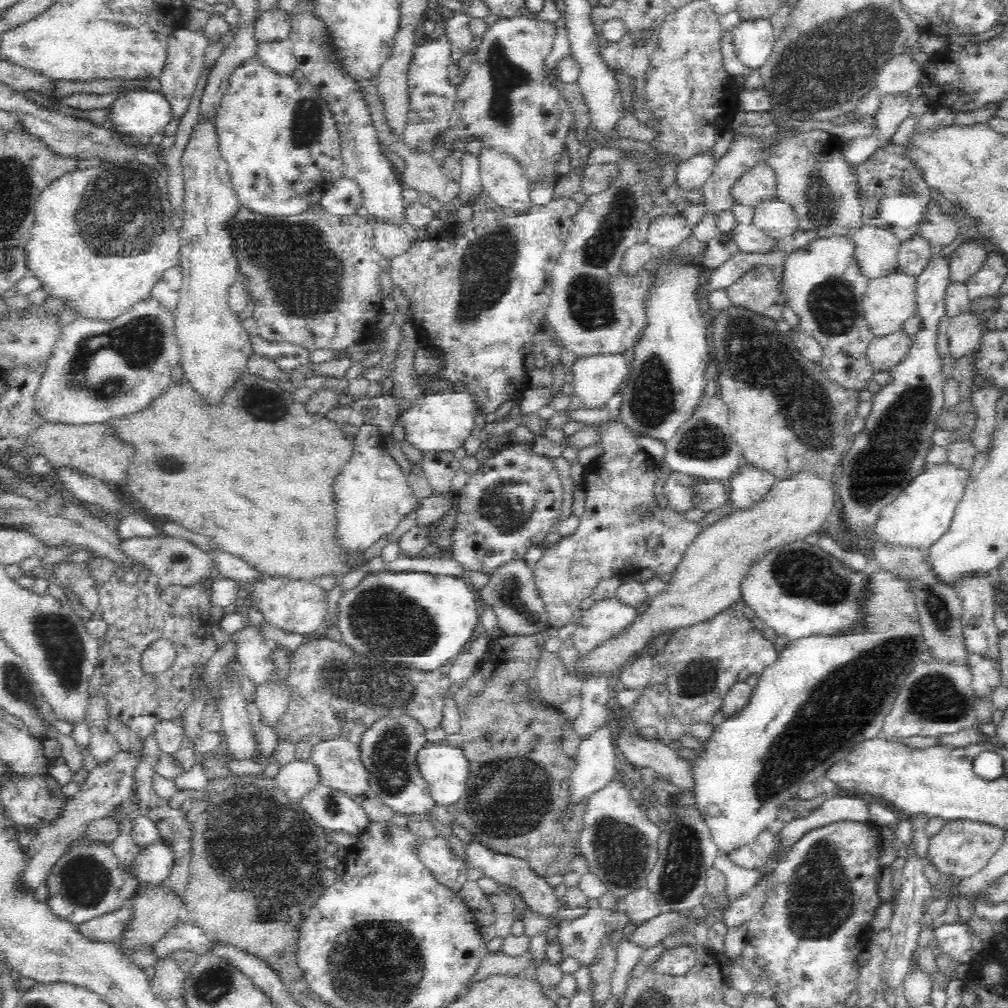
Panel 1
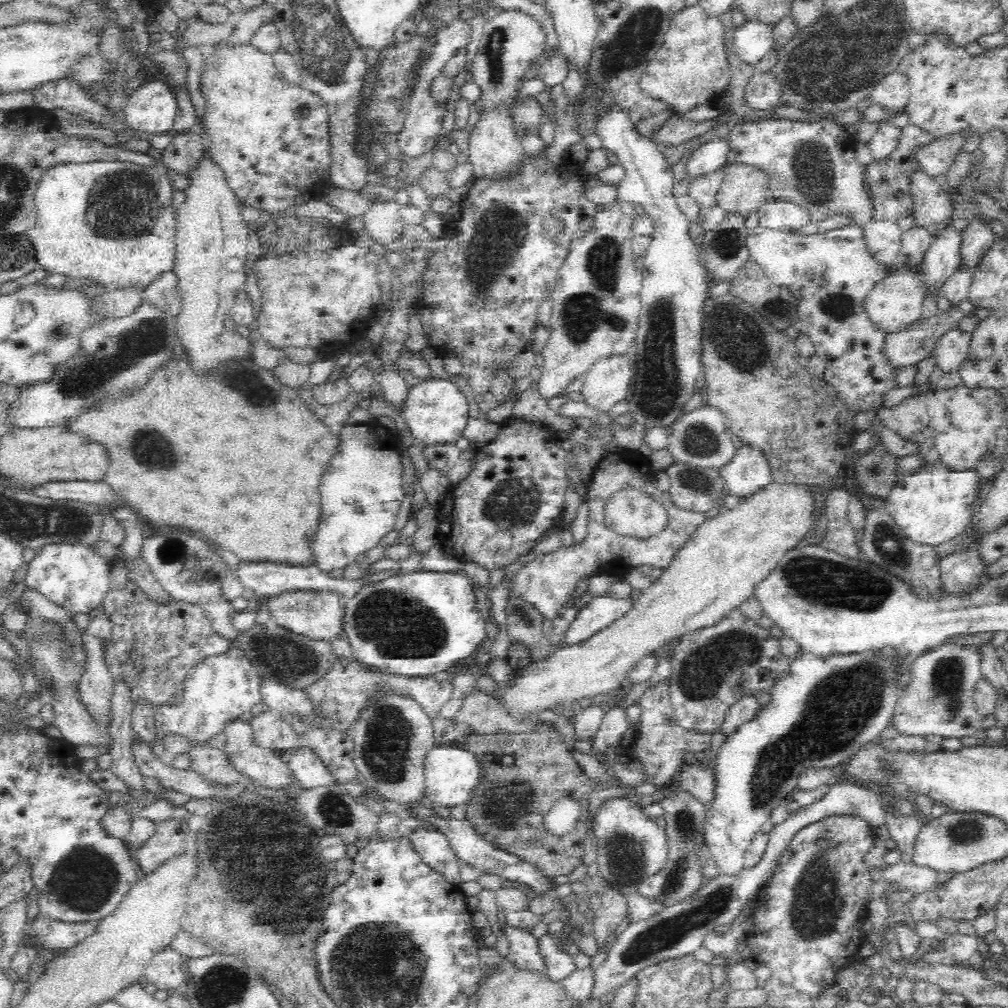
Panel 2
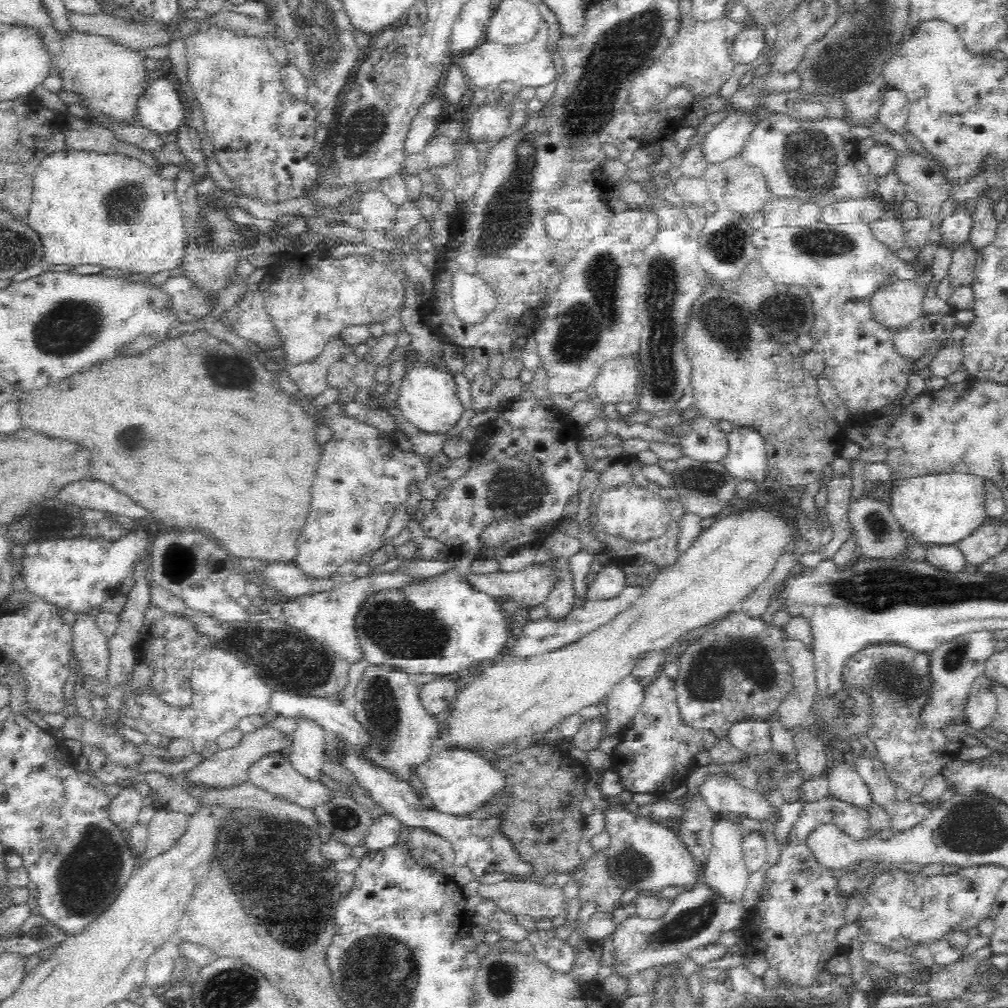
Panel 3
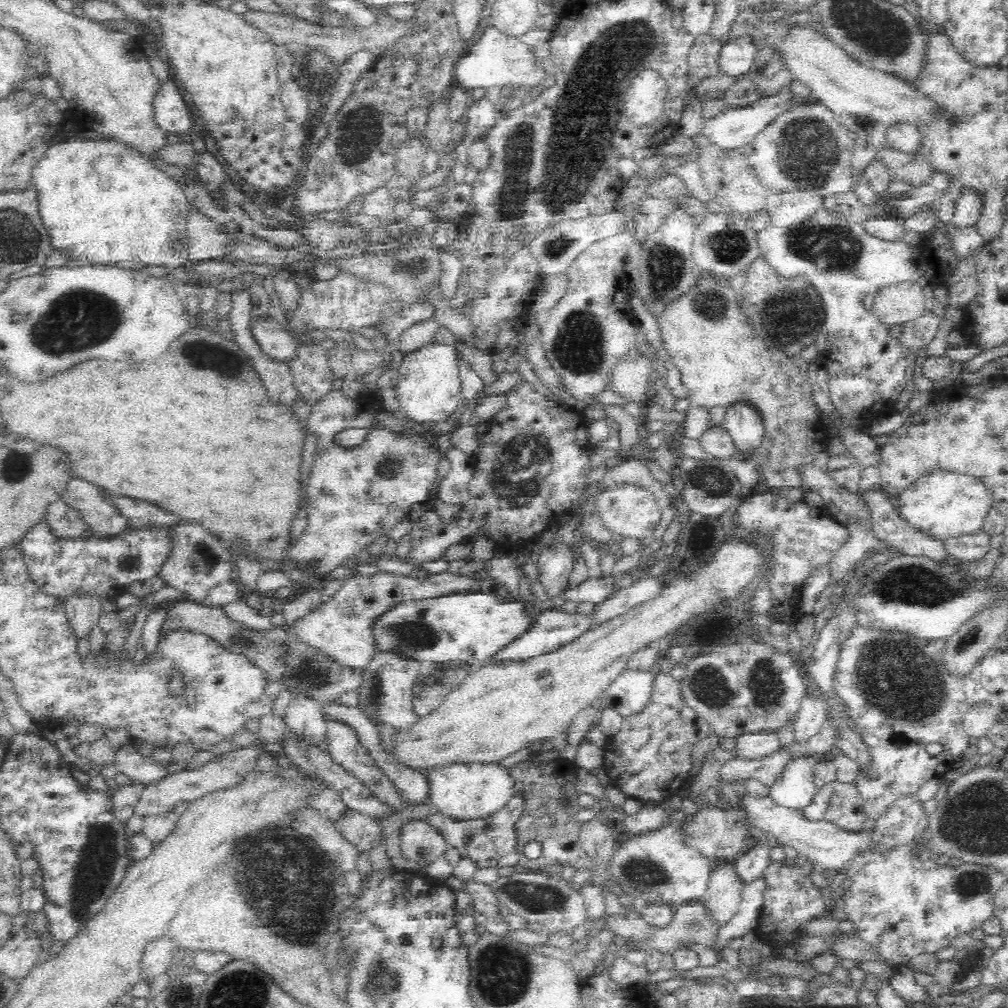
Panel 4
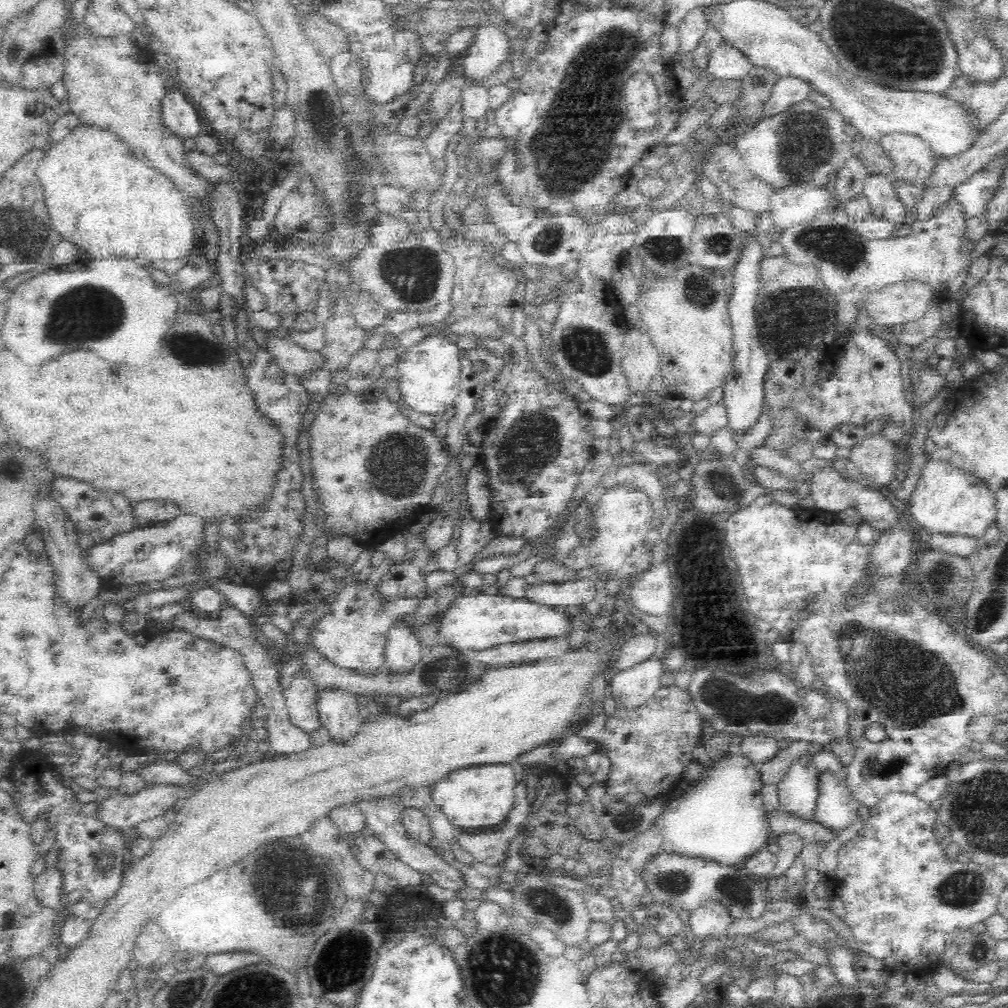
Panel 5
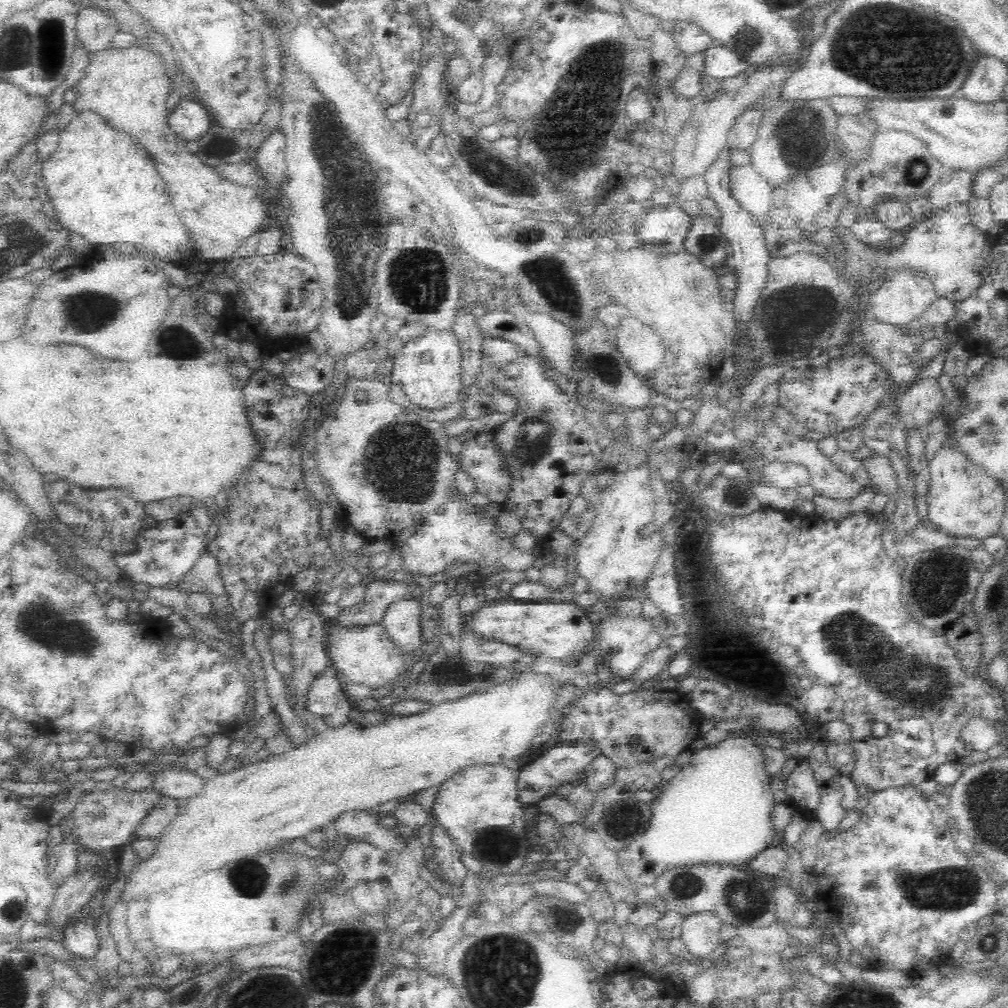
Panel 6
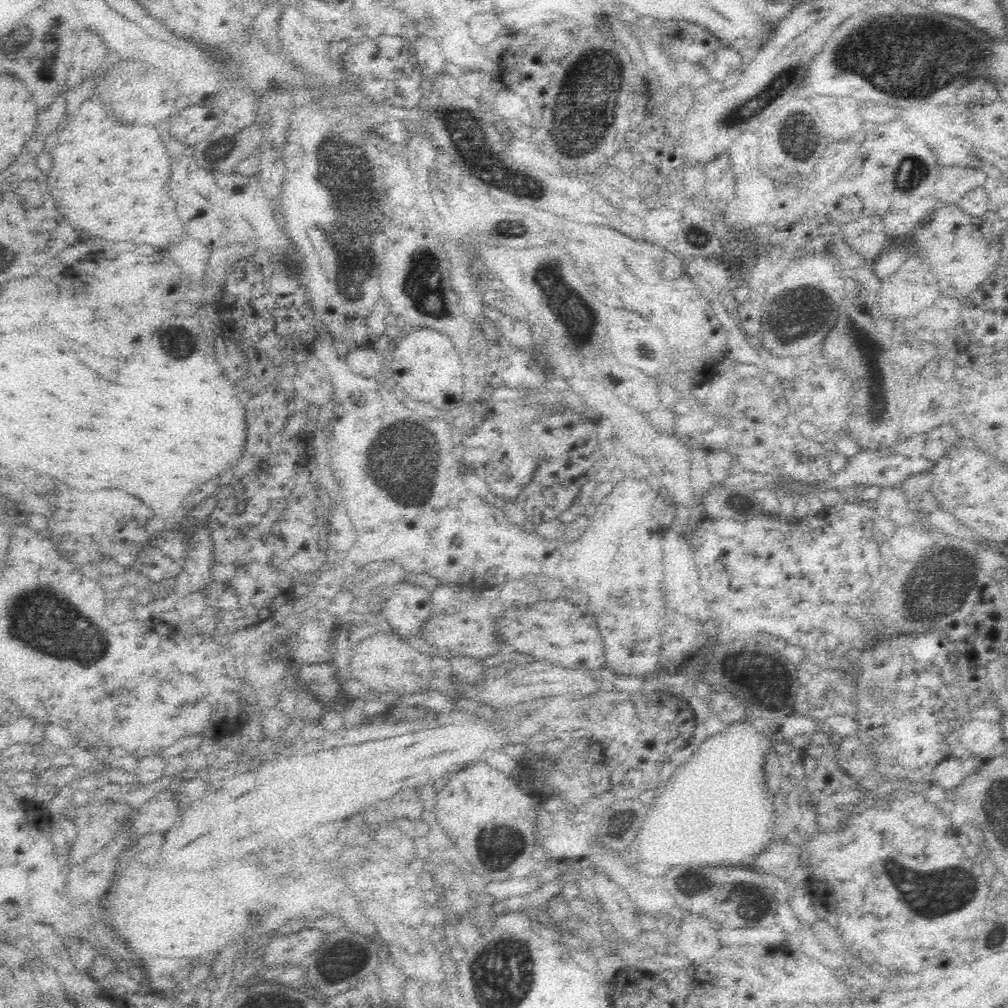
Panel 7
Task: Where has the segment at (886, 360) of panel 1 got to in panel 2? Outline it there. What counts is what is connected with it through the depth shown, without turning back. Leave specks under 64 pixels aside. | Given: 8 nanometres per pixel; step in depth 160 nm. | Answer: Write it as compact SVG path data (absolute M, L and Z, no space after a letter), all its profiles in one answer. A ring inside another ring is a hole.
M931 318L918 319L900 332L887 334L884 352L890 363L895 367L904 367L924 360L934 345L936 327Z

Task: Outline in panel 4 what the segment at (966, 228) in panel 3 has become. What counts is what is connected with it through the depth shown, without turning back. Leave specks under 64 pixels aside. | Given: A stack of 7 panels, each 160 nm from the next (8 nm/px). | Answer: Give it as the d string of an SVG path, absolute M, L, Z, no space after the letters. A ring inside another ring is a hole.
M960 185L952 220L954 228L976 225L983 210L984 201L980 191L968 185Z

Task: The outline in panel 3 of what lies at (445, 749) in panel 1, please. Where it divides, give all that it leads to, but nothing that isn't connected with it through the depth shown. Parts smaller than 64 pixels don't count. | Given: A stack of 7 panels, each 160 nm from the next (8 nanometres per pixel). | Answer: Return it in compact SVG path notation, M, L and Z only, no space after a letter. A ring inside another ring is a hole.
M467 750L434 751L428 760L416 766L416 772L424 783L424 793L431 800L432 808L452 816L470 816L480 806L498 799L507 786L504 774L482 756Z

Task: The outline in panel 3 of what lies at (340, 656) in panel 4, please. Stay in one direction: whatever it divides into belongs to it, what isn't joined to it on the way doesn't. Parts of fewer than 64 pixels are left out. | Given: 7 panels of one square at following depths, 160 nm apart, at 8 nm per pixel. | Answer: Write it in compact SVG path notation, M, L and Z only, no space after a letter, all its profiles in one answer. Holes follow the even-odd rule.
M533 564L520 572L496 572L475 574L470 570L464 574L466 585L497 599L512 598L519 605L531 609L542 604L554 586L550 580L548 566ZM397 570L391 574L390 572L382 572L376 576L358 577L357 580L348 582L348 584L339 582L330 590L290 598L282 606L281 619L285 620L292 628L302 631L310 639L326 646L346 664L356 664L363 659L361 640L356 632L356 616L362 610L362 604L374 594L388 592L388 590L408 589L413 585L422 585L425 580L425 578L411 576Z

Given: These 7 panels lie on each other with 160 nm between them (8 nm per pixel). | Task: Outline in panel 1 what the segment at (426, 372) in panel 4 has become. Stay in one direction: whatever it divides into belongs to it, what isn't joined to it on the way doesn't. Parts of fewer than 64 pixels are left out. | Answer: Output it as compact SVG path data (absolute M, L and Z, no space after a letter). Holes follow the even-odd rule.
M466 388L452 392L444 390L436 394L426 392L415 400L410 410L402 414L399 423L404 428L405 440L420 452L437 450L454 452L463 446L474 430L475 410L475 401Z

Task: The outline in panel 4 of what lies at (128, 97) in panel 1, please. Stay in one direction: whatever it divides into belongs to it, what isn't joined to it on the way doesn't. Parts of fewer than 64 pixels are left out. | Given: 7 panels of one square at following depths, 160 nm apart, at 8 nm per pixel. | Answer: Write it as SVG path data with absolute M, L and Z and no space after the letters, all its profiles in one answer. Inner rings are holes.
M172 81L161 84L157 98L154 98L154 117L156 123L166 132L189 133L192 128L192 116L185 103L185 96L180 94L179 85Z

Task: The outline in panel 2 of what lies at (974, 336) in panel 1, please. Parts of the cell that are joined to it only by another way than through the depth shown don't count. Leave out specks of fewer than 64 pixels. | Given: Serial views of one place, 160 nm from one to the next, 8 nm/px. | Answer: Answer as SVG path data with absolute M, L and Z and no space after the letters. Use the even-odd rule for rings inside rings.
M959 328L944 334L934 342L932 347L936 366L946 373L958 371L967 359L970 346L970 333Z

